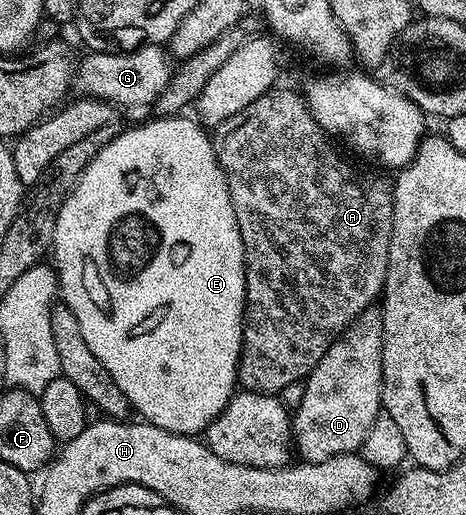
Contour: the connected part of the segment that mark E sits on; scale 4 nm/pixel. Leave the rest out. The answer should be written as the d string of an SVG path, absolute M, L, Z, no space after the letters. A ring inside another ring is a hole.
M184 115L152 119L138 128L126 127L114 140L107 142L99 154L95 154L59 210L51 256L57 259L55 269L60 299L73 311L75 318L79 318L79 326L83 329L87 346L91 346L91 354L95 354L95 358L107 366L107 374L115 378L119 390L123 390L128 398L132 411L138 412L142 421L163 430L180 436L196 437L204 433L228 405L239 384L237 363L241 361L241 338L245 334L245 247L239 234L229 187L206 129L192 119L185 120Z

